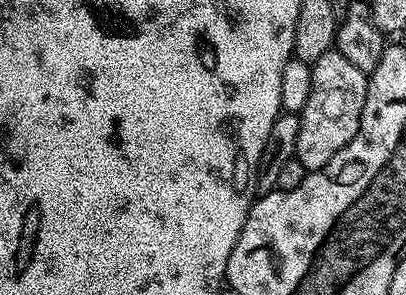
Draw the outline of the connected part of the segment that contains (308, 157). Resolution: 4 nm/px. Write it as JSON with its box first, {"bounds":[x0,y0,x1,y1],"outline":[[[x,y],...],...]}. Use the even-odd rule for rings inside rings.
{"bounds":[295,49,369,172],"outline":[[[336,49],[323,53],[323,57],[311,66],[311,97],[307,97],[307,105],[303,105],[299,113],[301,120],[295,156],[305,166],[306,172],[323,169],[323,165],[327,165],[327,161],[331,161],[331,157],[335,157],[335,153],[355,137],[369,88],[366,72],[355,69],[355,65],[351,65],[351,61]]]}

